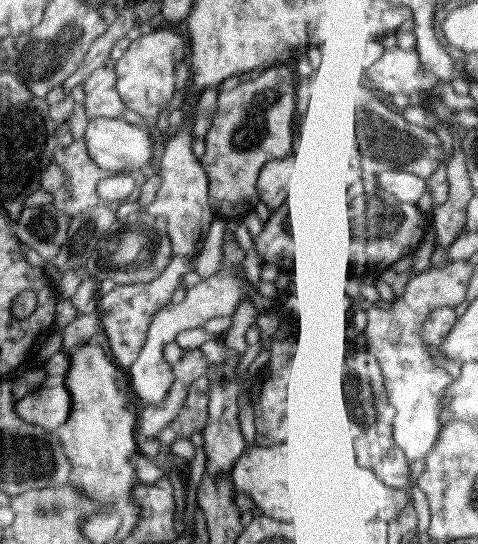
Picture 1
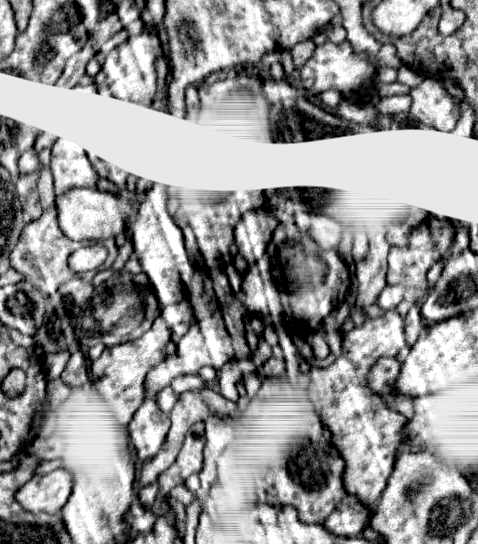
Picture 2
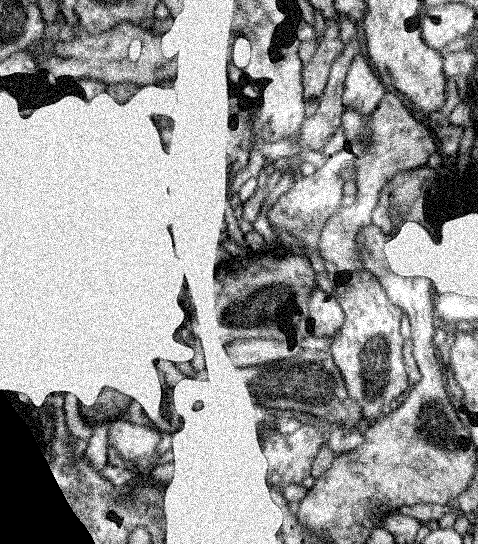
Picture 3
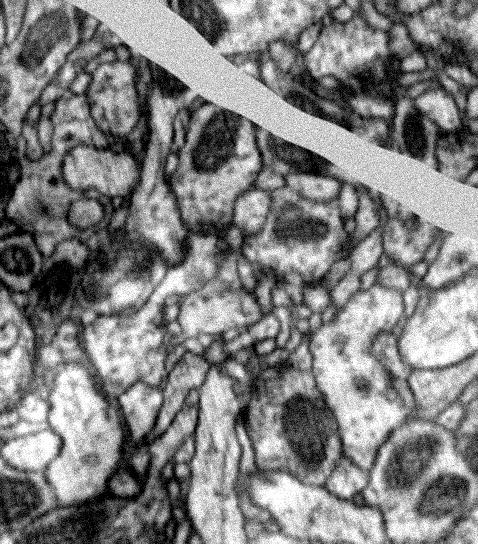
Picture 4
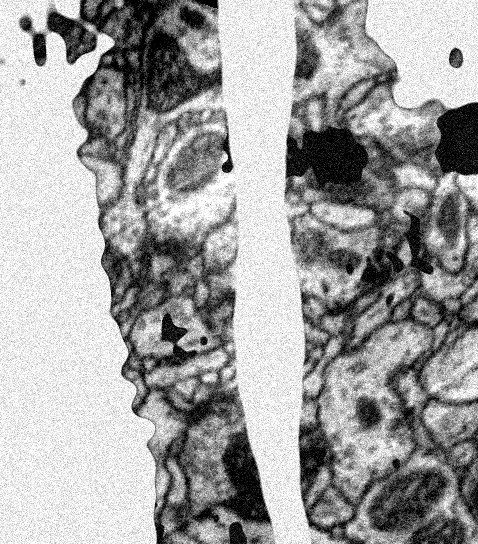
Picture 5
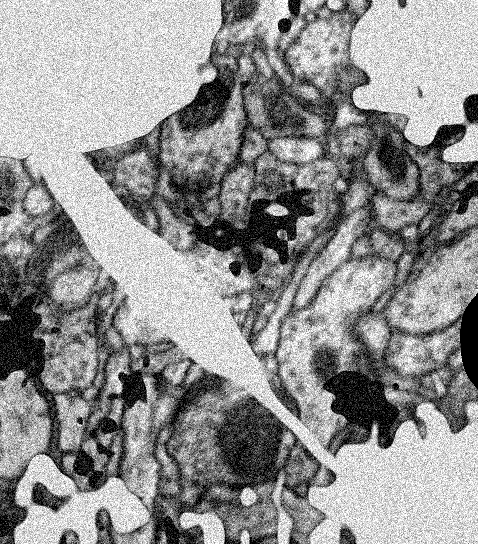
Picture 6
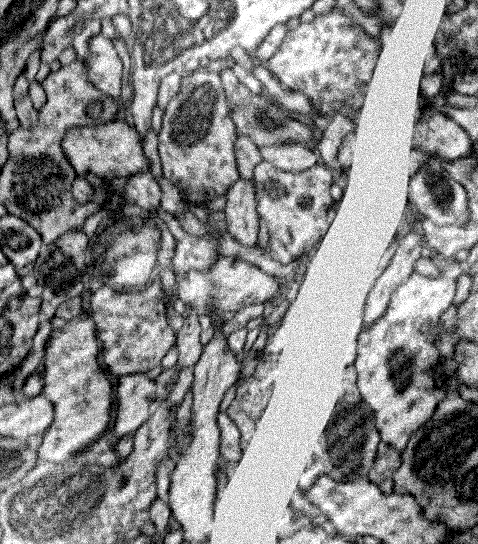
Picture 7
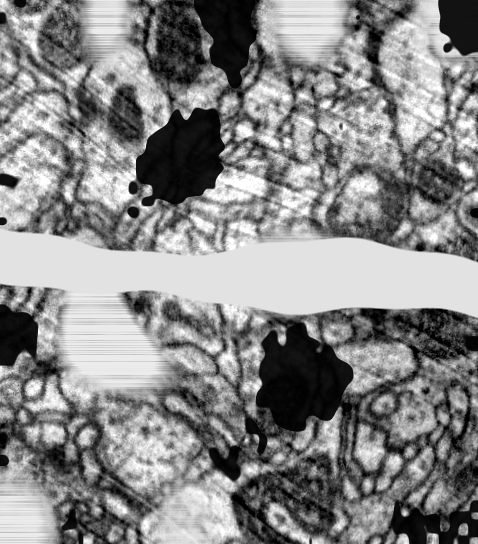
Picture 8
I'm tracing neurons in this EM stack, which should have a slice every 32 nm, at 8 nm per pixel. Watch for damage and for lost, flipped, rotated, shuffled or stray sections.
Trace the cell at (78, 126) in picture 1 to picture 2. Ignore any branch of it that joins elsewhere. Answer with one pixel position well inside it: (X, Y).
(45, 188)

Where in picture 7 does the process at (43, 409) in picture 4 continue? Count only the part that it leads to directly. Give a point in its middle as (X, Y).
(34, 384)

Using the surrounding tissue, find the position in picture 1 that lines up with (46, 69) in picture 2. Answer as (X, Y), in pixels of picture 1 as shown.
(72, 44)

